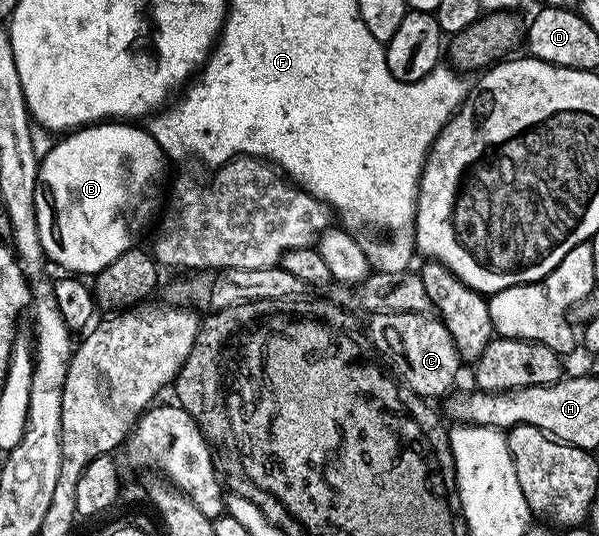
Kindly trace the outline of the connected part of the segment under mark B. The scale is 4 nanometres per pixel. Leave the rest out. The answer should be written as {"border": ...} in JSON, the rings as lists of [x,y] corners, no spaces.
{"border":[[[102,122],[78,128],[58,139],[48,154],[40,157],[35,194],[39,238],[46,257],[65,268],[61,270],[66,273],[102,272],[119,254],[134,247],[133,239],[141,232],[141,220],[148,218],[157,195],[166,191],[165,152],[148,130],[137,126],[133,122]]]}

